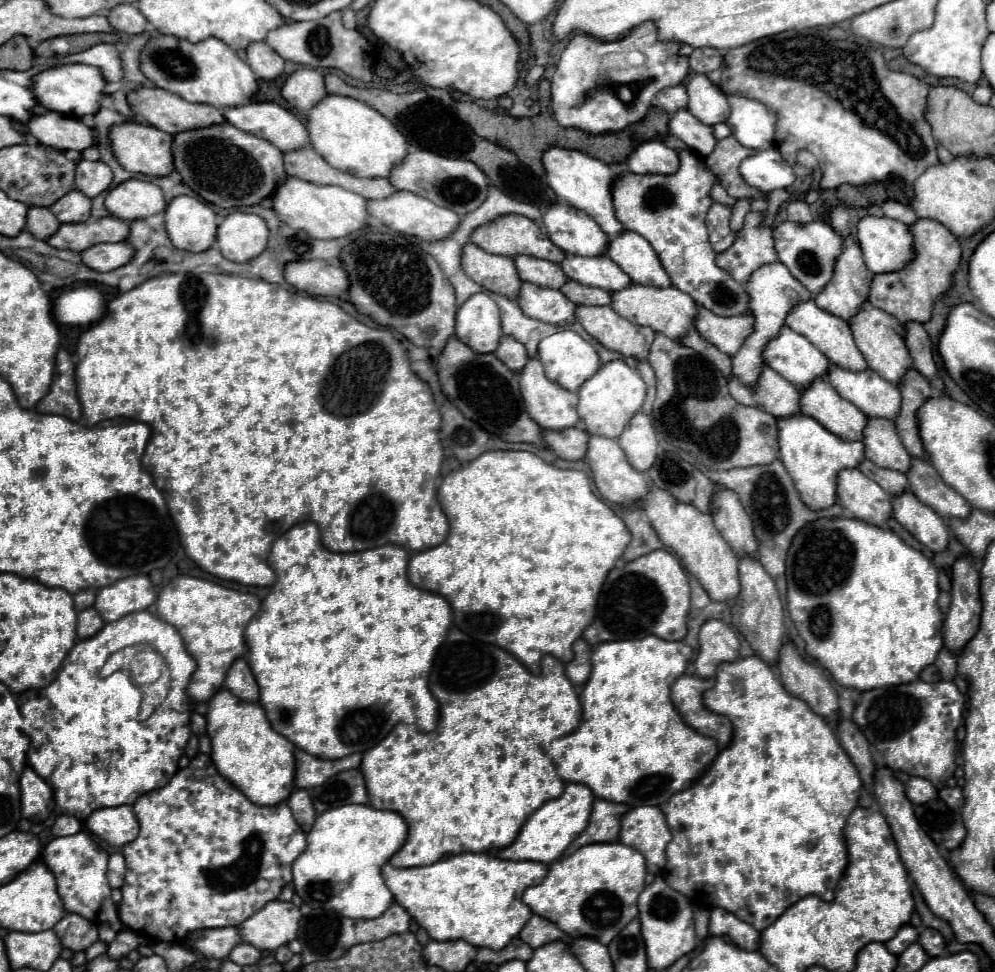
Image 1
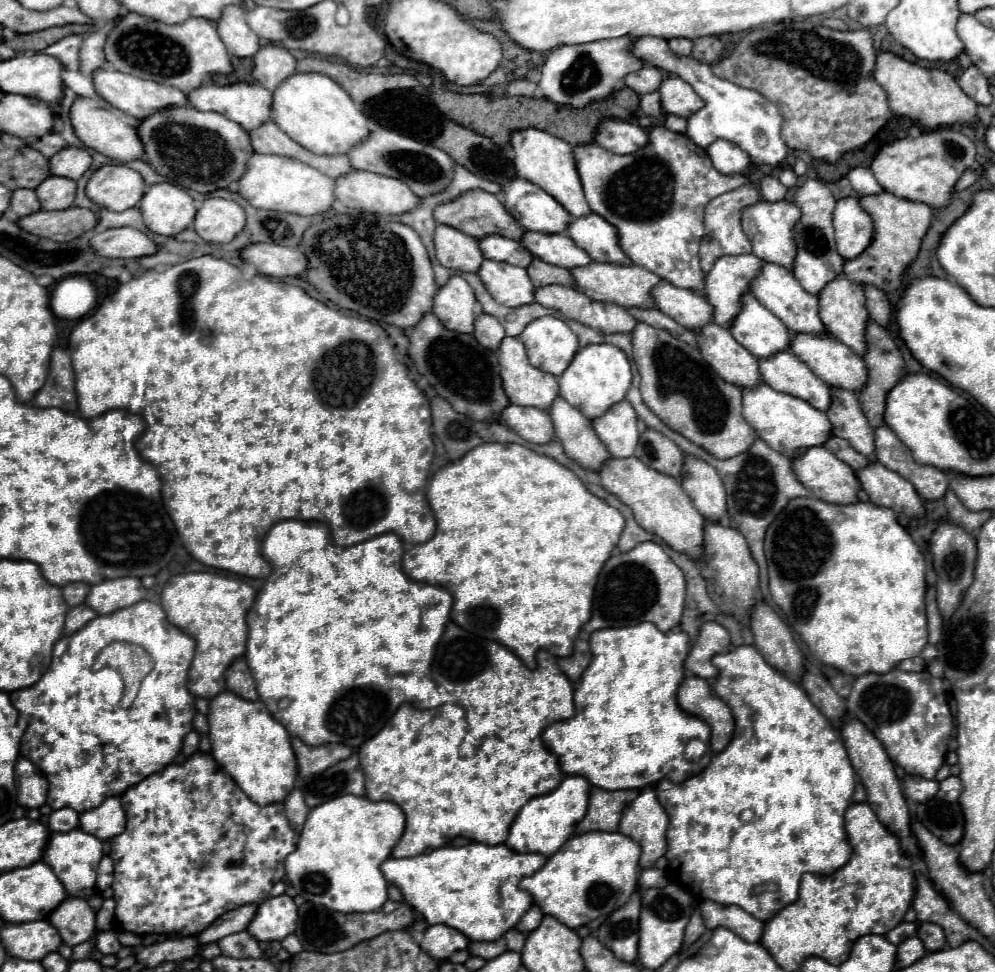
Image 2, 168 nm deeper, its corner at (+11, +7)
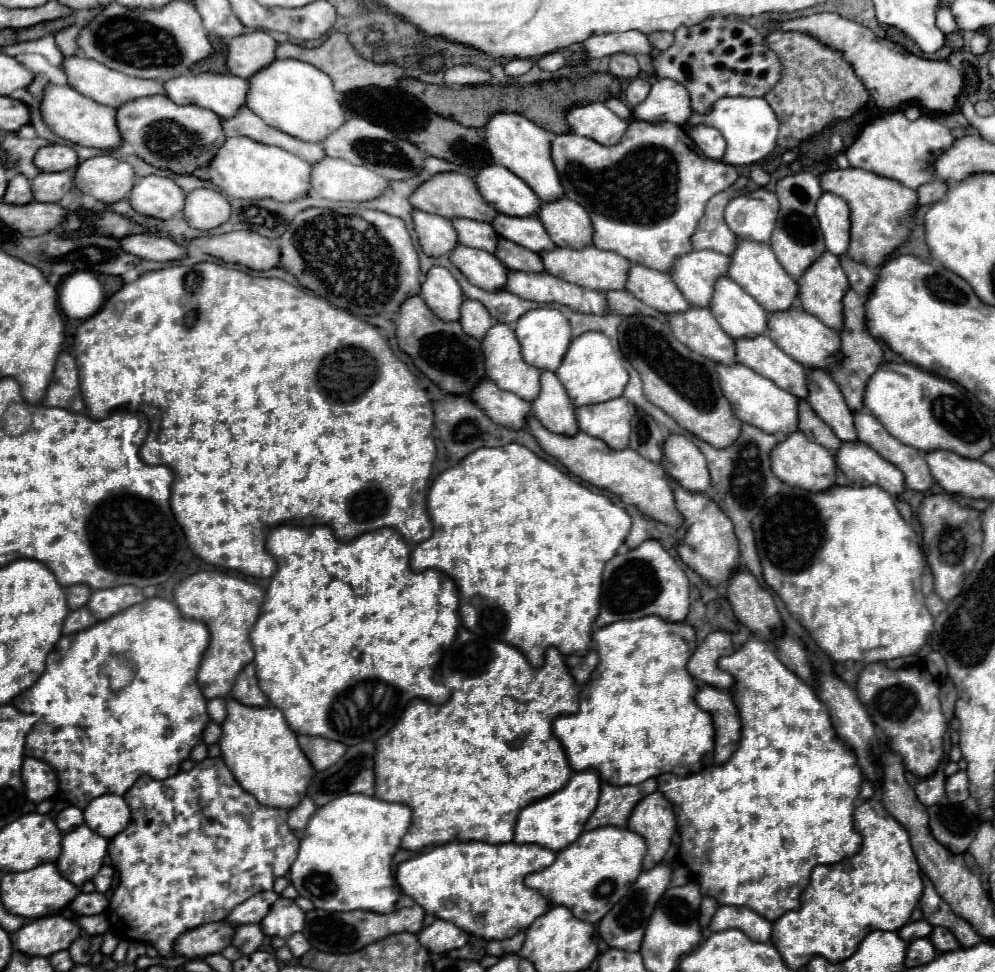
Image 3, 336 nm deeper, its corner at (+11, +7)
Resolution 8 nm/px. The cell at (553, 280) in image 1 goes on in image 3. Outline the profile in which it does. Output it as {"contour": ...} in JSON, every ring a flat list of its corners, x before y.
{"contour":[[454,217,452,225,458,233,458,241,466,247,476,247,484,249,488,253,496,251,498,245,498,235,490,227,490,223,480,223,474,219,464,219,464,217]]}

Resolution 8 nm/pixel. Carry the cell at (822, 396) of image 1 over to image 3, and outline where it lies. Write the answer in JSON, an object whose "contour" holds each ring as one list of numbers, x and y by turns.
{"contour":[[768,335,742,337,734,341,736,345,736,361,748,365,756,373,776,381,782,389,788,389,792,395,804,399,804,367,788,357,782,349,778,349]]}

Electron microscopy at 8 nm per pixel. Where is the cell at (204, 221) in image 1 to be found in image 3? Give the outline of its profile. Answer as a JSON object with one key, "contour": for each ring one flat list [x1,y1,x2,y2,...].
{"contour":[[146,175,134,183,130,205,146,217,170,219,184,207,184,197,184,191,170,177]]}

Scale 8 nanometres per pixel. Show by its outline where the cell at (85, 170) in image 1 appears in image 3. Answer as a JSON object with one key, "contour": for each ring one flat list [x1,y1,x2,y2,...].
{"contour":[[46,145,34,155,34,165,40,171,66,171,78,165,78,155,70,145]]}

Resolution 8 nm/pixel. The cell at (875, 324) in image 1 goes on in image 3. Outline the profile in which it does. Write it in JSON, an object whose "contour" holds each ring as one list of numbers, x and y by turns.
{"contour":[[822,253,796,281,802,309,820,317,824,325,840,331,840,297,844,295,844,285,848,285,846,273,840,269,836,255]]}

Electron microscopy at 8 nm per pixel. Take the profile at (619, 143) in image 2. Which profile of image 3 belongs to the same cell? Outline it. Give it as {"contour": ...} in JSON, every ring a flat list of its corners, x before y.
{"contour":[[584,103,572,105,566,111,566,121,572,133,590,137,602,145,614,145,624,135,628,121,614,115,604,103]]}

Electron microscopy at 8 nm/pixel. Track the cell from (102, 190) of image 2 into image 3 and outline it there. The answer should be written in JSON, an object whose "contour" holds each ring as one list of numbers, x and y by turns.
{"contour":[[96,155,78,163,74,173,74,185,94,199,112,205,126,199,136,181,132,165,112,155]]}

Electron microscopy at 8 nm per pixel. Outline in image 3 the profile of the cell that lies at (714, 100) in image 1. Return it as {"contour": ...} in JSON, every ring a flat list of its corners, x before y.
{"contour":[[658,79,648,97,632,107,632,121,688,121,692,115,688,91,672,81,672,79]]}

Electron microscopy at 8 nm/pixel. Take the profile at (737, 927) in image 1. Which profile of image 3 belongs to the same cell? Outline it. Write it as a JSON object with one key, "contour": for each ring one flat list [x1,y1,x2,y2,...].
{"contour":[[718,907,710,921,710,931,724,929,740,929,742,933,748,933,752,941,768,941,772,935,772,923,748,907]]}

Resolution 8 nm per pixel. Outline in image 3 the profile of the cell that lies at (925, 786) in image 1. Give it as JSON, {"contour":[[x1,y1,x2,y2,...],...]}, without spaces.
{"contour":[[938,767,936,777,920,781,920,783,914,787,914,789,916,789,916,795,918,795,918,799,920,799,920,803,922,803,922,805,936,805,936,803,940,803,942,797,944,797,944,781,946,781,946,777,944,777,942,767]]}

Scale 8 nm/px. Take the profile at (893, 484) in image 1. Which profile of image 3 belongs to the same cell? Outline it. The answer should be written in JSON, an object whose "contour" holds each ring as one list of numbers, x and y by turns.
{"contour":[[804,399,798,403,798,431,832,453,836,451,836,445,840,445,840,439,832,433,832,429,828,429,828,425,824,425,824,421,820,421,820,417,816,417,816,413,812,413,812,407]]}

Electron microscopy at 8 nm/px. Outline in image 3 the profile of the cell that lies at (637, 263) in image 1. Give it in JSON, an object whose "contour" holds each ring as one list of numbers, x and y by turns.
{"contour":[[568,197,542,203,538,219,558,247,580,249,584,245,592,245,592,225,588,221,588,213,584,213,584,207,576,205,576,201,570,201]]}

